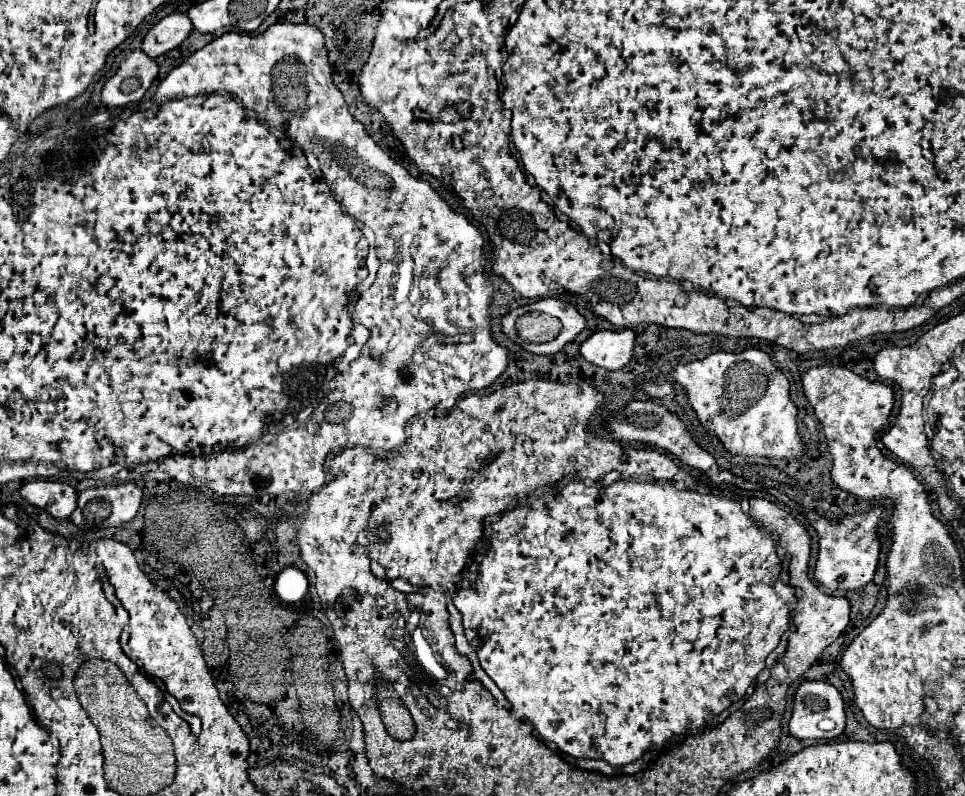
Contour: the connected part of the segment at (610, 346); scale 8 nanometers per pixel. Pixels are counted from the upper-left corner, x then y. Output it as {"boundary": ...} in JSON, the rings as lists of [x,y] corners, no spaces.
{"boundary":[[[599,330],[579,346],[579,354],[605,370],[621,370],[633,352],[633,330]]]}

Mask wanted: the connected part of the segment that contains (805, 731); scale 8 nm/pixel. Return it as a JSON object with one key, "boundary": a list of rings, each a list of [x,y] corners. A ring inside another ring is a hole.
{"boundary":[[[803,680],[795,692],[793,712],[789,720],[789,734],[795,738],[803,738],[803,740],[805,738],[829,740],[829,738],[839,736],[843,728],[845,728],[845,706],[843,706],[843,698],[837,692],[837,688],[821,680]]]}

